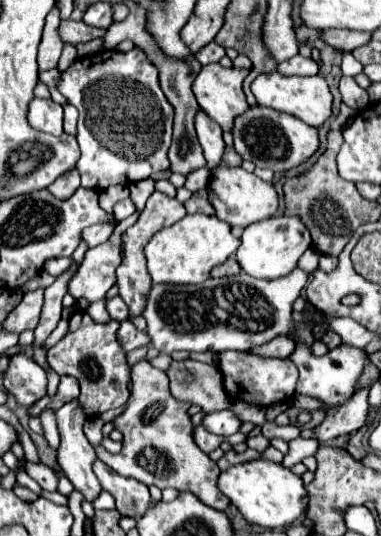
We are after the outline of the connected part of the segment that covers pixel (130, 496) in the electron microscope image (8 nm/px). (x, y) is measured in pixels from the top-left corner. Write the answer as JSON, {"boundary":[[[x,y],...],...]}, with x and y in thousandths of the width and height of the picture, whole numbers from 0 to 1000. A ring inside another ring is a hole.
{"boundary":[[[247,860],[247,882],[252,882],[268,912],[283,916],[304,931],[310,953],[320,953],[320,961],[367,968],[399,942],[388,909],[378,901],[367,901],[346,890],[310,886],[299,875],[289,875],[268,860]]]}

